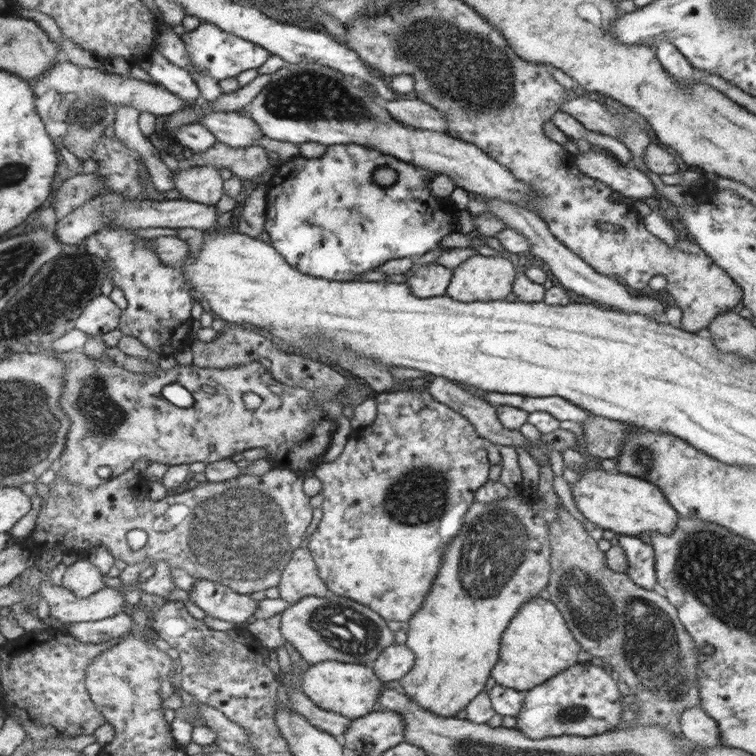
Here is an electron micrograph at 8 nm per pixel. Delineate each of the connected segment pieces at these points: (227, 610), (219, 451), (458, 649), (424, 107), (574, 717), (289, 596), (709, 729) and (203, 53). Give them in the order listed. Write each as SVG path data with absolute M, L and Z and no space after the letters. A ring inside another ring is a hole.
M204 578L195 581L190 593L193 603L202 609L206 615L232 623L249 620L259 610L259 604L261 604L261 601L258 600L257 602L257 600L250 598L249 594L239 593L233 587L225 586L224 583L205 580Z
M44 350L45 353L55 354L66 362L66 381L64 382L64 391L61 398L62 409L70 415L72 420L72 425L70 432L67 438L67 446L65 452L59 458L55 470L56 476L65 477L65 479L71 480L71 483L77 486L87 487L87 489L95 489L99 486L108 484L112 479L118 478L121 474L129 471L133 464L141 458L145 458L150 464L152 463L163 463L165 465L175 466L181 464L193 464L193 462L203 462L205 465L210 462L217 462L218 460L229 459L234 454L243 453L249 449L264 448L268 450L273 462L273 466L284 467L293 471L297 471L297 474L302 477L307 477L307 471L317 470L319 466L323 464L319 456L325 452L329 441L331 440L332 432L335 429L335 422L333 418L329 416L329 410L327 409L328 404L316 404L314 400L314 390L307 390L306 387L295 387L287 384L283 384L281 381L276 379L272 374L271 370L267 370L263 364L260 364L259 361L253 361L249 364L244 364L243 366L234 366L233 368L201 368L195 364L189 366L178 365L168 370L161 370L157 372L147 372L137 374L127 370L126 367L122 367L117 361L113 360L107 354L103 355L103 358L93 359L91 356L87 356L84 353L73 353L66 352L60 353L53 350ZM173 382L180 383L181 386L188 389L190 394L195 399L195 404L187 408L179 408L175 406L163 396L163 388L173 384ZM208 385L212 388L215 388L214 393L209 394L203 390L203 386ZM247 392L256 392L262 398L262 403L256 409L247 409L245 402L243 402L243 396Z
M509 498L491 504L475 500L467 510L463 532L447 546L443 570L439 570L439 582L435 582L431 598L423 602L423 610L418 610L406 625L404 644L414 654L414 663L399 679L399 689L420 707L440 717L453 717L483 691L490 670L497 662L501 633L507 622L522 605L549 586L551 552L547 544L547 525L531 508L517 508Z
M412 96L385 102L385 110L399 123L413 129L439 133L447 129L446 118L441 111Z
M576 662L573 666L568 666L561 673L554 677L548 678L545 682L523 691L522 708L516 714L516 726L519 732L527 735L527 738L540 739L545 737L580 736L590 737L611 730L615 725L622 724L619 722L619 692L615 682L597 666L589 666Z
M308 546L295 550L290 565L283 571L282 582L277 587L280 597L291 604L297 603L303 597L323 598L330 594Z
M696 705L684 710L678 720L682 729L682 736L697 747L719 747L721 735L718 725L710 715Z
M200 21L200 25L193 31L181 35L181 39L185 41L187 53L195 65L197 73L205 73L217 80L225 80L239 76L245 70L253 68L260 69L263 64L270 60L273 53L267 48L263 48L260 44L246 40L237 35L233 35L207 21Z

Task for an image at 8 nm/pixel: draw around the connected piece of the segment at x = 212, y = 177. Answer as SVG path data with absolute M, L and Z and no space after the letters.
M214 166L182 167L174 174L175 190L185 200L217 204L223 198L226 180Z

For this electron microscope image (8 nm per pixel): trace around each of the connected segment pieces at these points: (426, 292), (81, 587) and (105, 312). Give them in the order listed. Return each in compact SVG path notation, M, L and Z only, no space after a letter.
M429 263L420 267L412 266L407 273L409 278L404 280L406 285L410 287L411 293L419 298L445 295L450 279L453 277L453 270L437 263Z
M89 558L79 559L67 567L61 586L74 591L81 598L87 598L106 587L103 575Z
M101 295L92 300L74 322L75 328L88 335L111 332L122 322L122 308L110 297Z

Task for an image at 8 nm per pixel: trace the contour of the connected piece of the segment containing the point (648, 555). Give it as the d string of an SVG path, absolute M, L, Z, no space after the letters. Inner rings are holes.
M616 534L617 545L626 556L625 574L637 585L653 591L655 577L653 548L637 537Z

